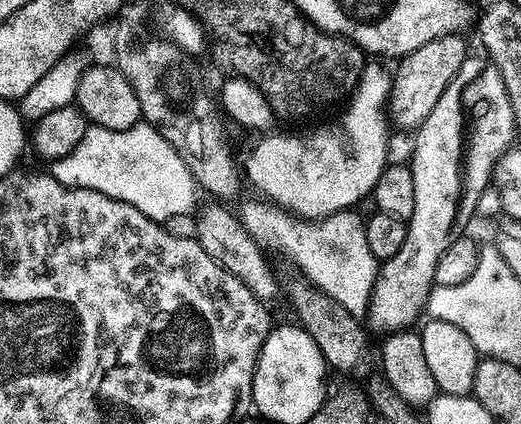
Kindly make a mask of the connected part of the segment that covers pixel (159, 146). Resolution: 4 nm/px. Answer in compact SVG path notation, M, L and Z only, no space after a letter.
M140 123L113 131L91 125L69 155L50 162L49 172L62 185L74 189L101 191L118 201L129 203L149 219L164 223L172 215L191 213L197 194L195 177L177 151L151 125Z

